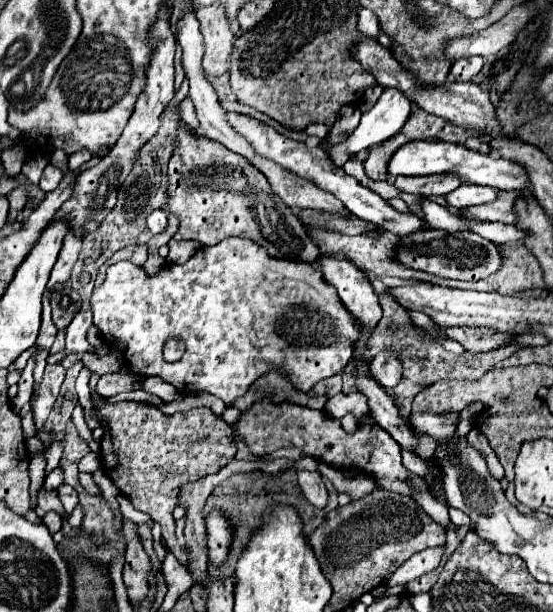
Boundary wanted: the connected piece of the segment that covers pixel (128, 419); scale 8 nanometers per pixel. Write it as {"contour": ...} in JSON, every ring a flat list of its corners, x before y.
{"contour":[[94,395,94,403,98,405,98,413,102,419,102,429,104,429,104,437,100,441,102,447,102,465,106,469,102,469,110,481,124,493,128,495,128,499,132,501,132,505,150,515,154,523,162,525,162,537,166,539,166,547,174,553,174,557,188,567,190,563,190,553,186,547,182,547,176,541,176,525,174,525,174,517,172,511,176,507,176,499,178,499,178,491,180,485,188,483,188,481,196,481,202,479,210,473,218,473,222,467,226,467,234,455,236,455,236,435,234,429,220,417,216,417,210,409,202,407,190,413,180,413,180,417,168,417,162,411,158,411,156,407,148,407,144,403,116,403,116,405,108,405,104,403,98,395]]}

